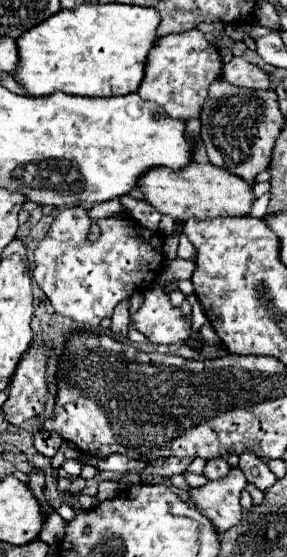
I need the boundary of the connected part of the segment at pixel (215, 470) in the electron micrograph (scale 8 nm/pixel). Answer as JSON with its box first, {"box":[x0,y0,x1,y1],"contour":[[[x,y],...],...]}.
{"box":[204,458,230,480],"contour":[[[214,458],[214,460],[208,460],[206,466],[204,466],[204,476],[208,480],[220,480],[224,474],[230,472],[230,466],[224,458]]]}

